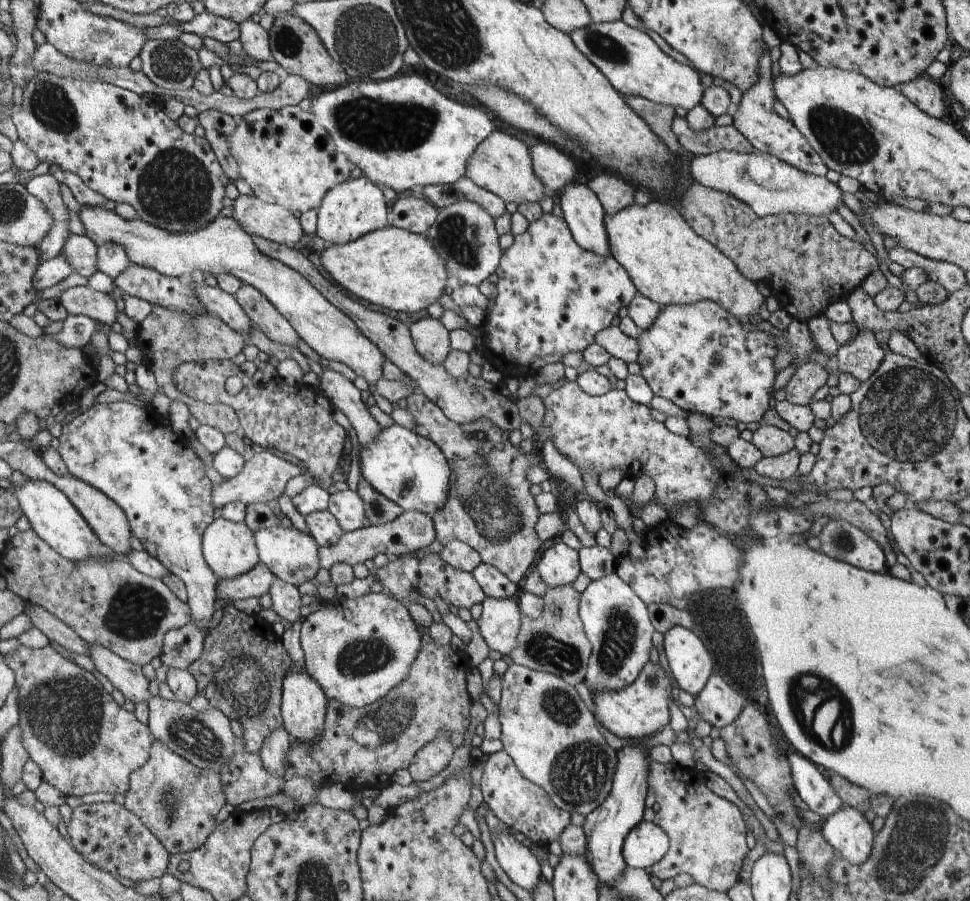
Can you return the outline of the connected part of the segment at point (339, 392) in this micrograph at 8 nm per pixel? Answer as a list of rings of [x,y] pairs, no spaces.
[[[325,364],[322,371],[321,390],[331,397],[332,404],[344,412],[356,431],[362,447],[369,445],[382,430],[367,409],[362,392],[343,374],[337,373]]]

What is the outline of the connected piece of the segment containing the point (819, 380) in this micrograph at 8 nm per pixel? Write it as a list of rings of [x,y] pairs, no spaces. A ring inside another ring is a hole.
[[[808,361],[797,369],[786,386],[785,400],[795,405],[809,405],[814,393],[826,385],[829,374],[819,364]]]

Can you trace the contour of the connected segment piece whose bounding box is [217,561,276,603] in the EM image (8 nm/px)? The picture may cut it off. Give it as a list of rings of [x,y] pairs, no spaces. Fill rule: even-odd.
[[[260,561],[250,572],[237,576],[234,579],[219,579],[217,594],[218,600],[224,603],[242,598],[260,598],[270,592],[276,576],[267,564]]]

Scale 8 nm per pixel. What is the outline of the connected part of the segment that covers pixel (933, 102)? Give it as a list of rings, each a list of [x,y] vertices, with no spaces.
[[[915,78],[897,85],[895,89],[931,117],[941,119],[944,116],[946,106],[944,106],[942,86],[934,82],[934,79]]]

